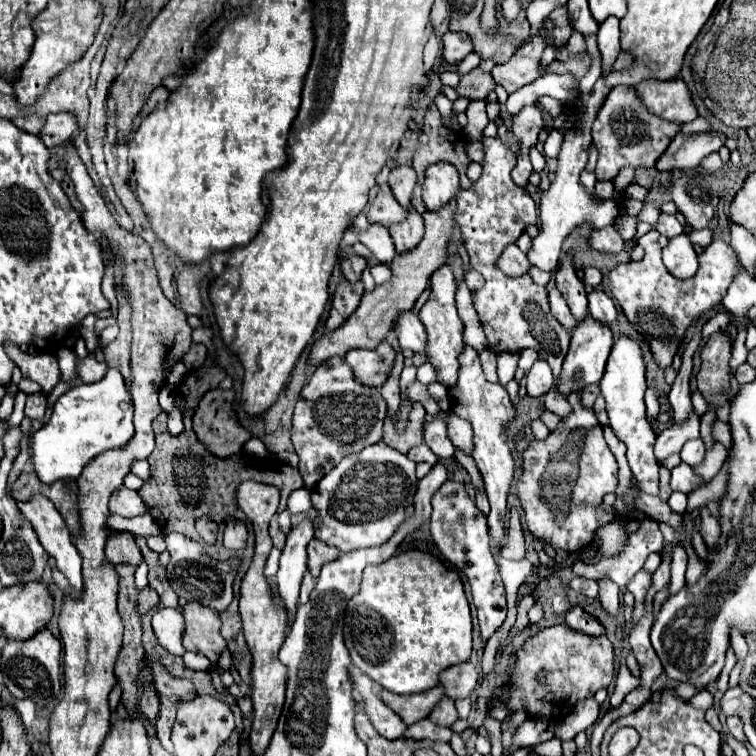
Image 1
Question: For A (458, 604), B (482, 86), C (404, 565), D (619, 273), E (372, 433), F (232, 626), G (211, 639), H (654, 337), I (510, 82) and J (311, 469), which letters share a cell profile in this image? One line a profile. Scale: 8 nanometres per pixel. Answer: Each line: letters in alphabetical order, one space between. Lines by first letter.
A C
B
D H
E J
F
G
I

